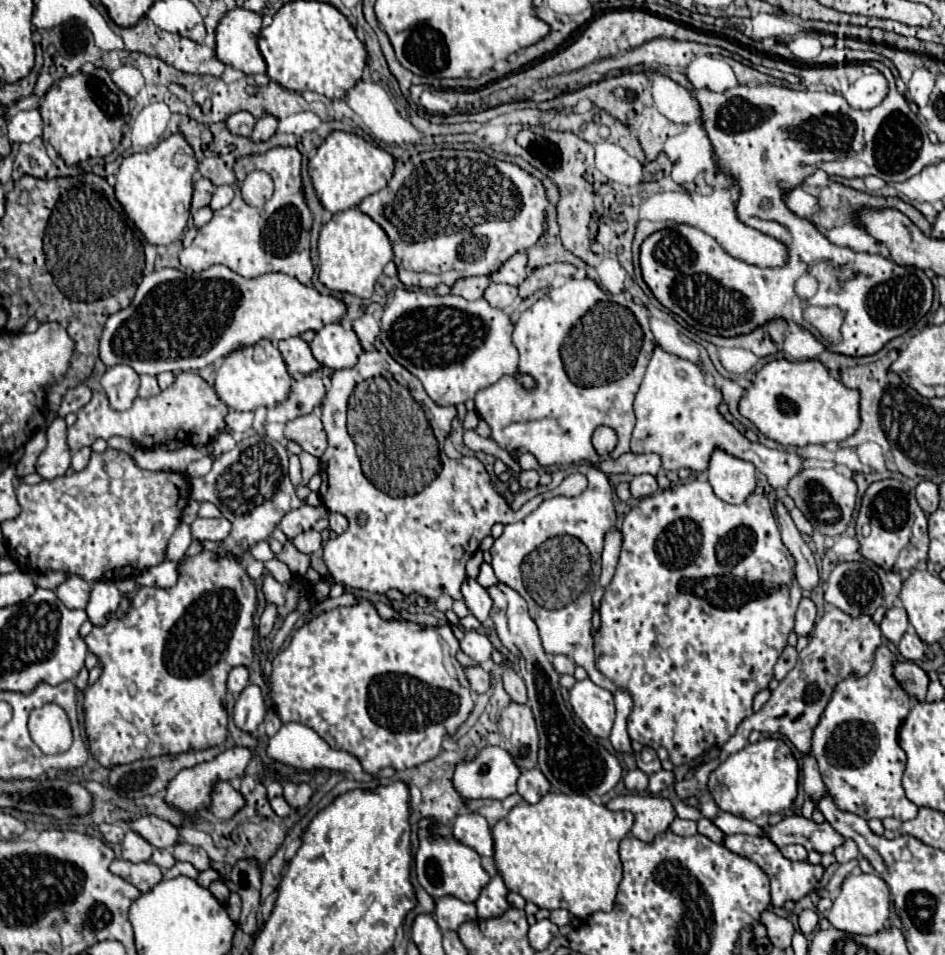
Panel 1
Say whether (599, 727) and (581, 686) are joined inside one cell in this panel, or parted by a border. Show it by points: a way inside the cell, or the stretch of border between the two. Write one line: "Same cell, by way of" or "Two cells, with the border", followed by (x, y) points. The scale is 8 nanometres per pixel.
Same cell, by way of (589, 722)

